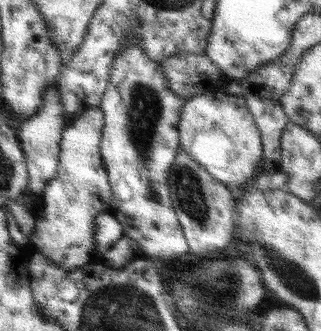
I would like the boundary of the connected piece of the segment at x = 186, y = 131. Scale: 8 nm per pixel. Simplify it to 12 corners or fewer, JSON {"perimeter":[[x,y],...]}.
{"perimeter":[[242,96],[188,98],[180,150],[222,183],[249,185],[262,161]]}

